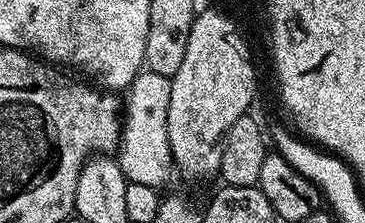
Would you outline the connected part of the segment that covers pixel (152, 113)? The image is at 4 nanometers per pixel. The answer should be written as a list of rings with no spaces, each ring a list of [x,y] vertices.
[[[141,70],[129,85],[124,99],[124,116],[116,158],[128,182],[161,188],[172,172],[174,162],[169,143],[169,105],[171,78]]]

